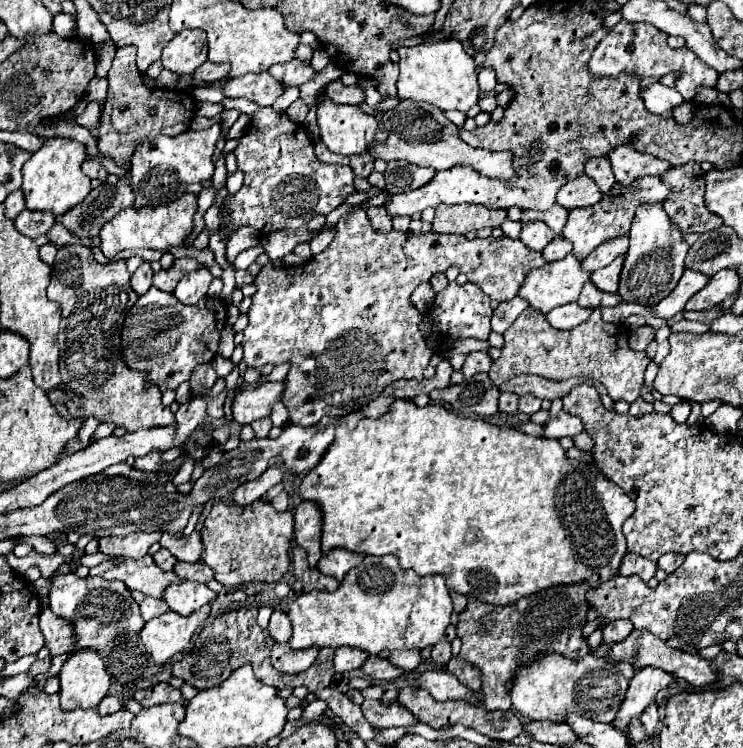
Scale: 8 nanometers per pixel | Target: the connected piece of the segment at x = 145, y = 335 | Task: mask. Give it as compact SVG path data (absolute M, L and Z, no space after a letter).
M155 286L139 296L135 306L125 318L125 348L123 348L123 360L131 370L145 370L147 378L159 386L161 392L165 390L177 390L177 386L185 380L189 380L195 366L211 362L217 356L221 330L227 324L227 304L221 298L203 298L195 306L183 306L173 294L157 290Z

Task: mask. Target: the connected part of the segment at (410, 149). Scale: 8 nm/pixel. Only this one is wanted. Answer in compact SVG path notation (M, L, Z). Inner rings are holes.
M403 100L397 108L385 112L383 126L389 130L389 138L385 142L371 144L371 148L367 150L375 158L381 158L385 162L407 160L417 166L433 166L435 170L447 170L455 164L467 164L489 178L511 178L515 174L511 152L489 152L471 148L459 138L459 128L443 118L443 114L427 102Z

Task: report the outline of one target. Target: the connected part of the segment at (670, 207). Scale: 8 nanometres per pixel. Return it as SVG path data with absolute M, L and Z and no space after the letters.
M691 162L691 164L683 164L683 166L671 166L663 176L661 180L671 188L671 198L667 198L663 202L663 208L665 212L671 216L671 220L685 232L697 232L697 234L703 234L703 232L709 232L709 230L715 230L723 224L723 220L715 214L711 214L707 208L705 208L705 202L703 202L703 192L705 192L705 180L703 180L703 170L701 170L701 164L699 162Z

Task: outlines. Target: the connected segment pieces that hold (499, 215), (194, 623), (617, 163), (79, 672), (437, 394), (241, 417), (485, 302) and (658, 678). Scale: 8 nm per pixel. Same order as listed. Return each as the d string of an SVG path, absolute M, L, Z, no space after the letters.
M439 204L435 208L433 232L439 234L467 234L487 226L499 228L507 210L489 210L479 204Z
M203 606L199 612L191 616L179 616L175 612L165 612L163 616L151 618L143 630L141 640L147 652L153 656L157 664L165 664L175 654L181 654L189 642L197 626L201 626L211 612L211 606Z
M629 144L613 148L607 158L611 160L611 168L615 172L615 180L621 184L631 184L637 178L643 178L647 174L651 176L661 176L669 164L651 156L651 154L641 154Z
M87 648L69 654L67 662L59 672L59 680L59 696L63 710L95 708L107 696L111 684L103 660L97 652Z
M475 374L473 378L467 378L463 384L449 386L443 390L433 390L429 398L449 402L451 408L463 416L469 414L493 416L497 412L499 394L501 392L489 380L487 374Z
M267 382L253 390L239 390L231 400L233 416L239 424L251 424L271 414L271 406L281 400L283 382Z
M451 282L445 290L441 290L433 302L433 310L429 312L429 316L423 316L419 330L423 332L423 336L427 336L429 332L435 334L443 334L443 340L459 340L459 338L477 338L477 340L487 340L491 334L491 300L487 294L483 294L483 290L473 284L467 282L463 286Z
M641 668L635 672L625 702L621 704L621 710L617 714L617 718L613 720L613 726L621 732L627 730L627 724L633 718L639 718L641 712L645 710L645 706L657 696L659 690L667 688L675 678L659 668Z

